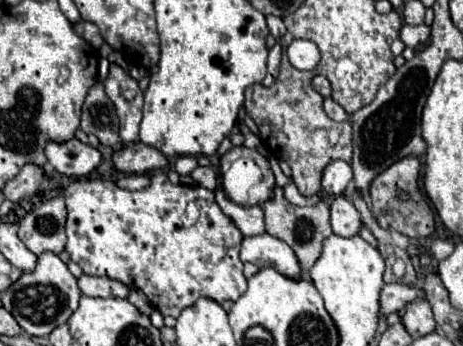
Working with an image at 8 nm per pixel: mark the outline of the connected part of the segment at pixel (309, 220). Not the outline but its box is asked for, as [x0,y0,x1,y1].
[262,187,332,273]

